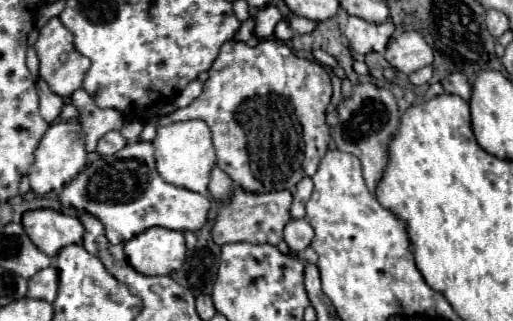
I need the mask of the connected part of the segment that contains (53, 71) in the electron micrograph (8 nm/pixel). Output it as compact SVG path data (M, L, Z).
M58 17L50 19L42 29L40 29L40 37L34 45L36 53L38 53L38 59L40 59L40 77L48 83L48 87L60 95L60 97L70 97L72 91L80 89L82 87L82 79L84 79L84 73L88 71L90 67L90 61L80 55L76 49L74 49L74 35L70 29L66 29L62 25L62 21Z

